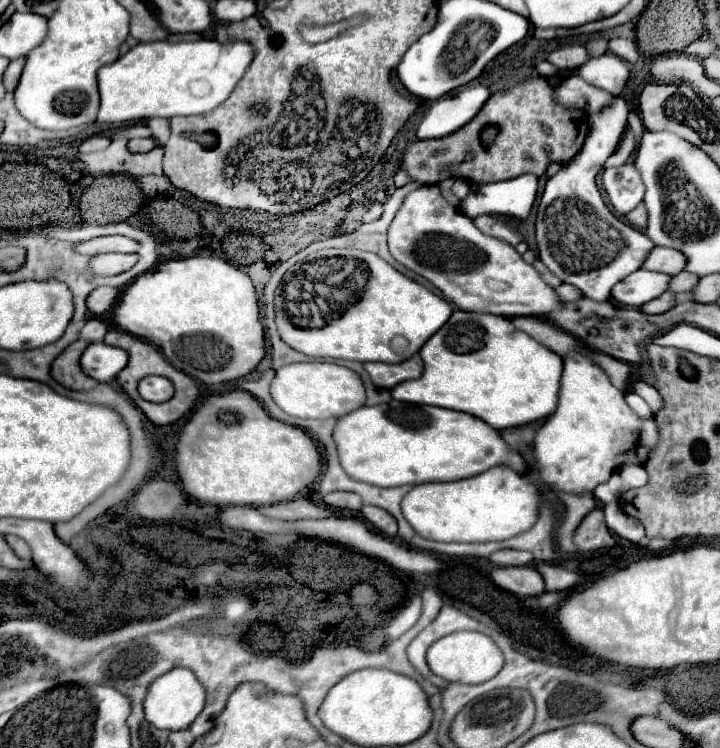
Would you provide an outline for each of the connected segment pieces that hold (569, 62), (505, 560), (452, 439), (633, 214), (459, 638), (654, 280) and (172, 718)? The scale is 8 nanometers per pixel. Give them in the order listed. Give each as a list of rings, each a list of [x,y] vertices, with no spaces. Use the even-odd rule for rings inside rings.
[[[565,44],[557,50],[553,50],[547,56],[547,60],[551,64],[555,64],[559,70],[575,70],[575,68],[581,68],[589,60],[589,54],[579,44]]]
[[[499,550],[489,556],[493,566],[531,566],[533,554],[521,550]]]
[[[399,400],[379,406],[363,406],[341,416],[333,438],[339,448],[343,470],[355,480],[381,488],[451,482],[471,478],[495,466],[509,466],[517,470],[525,466],[525,460],[507,448],[499,430],[491,428],[477,416]]]
[[[641,202],[635,210],[631,210],[627,216],[625,216],[635,228],[639,228],[639,230],[645,230],[647,228],[647,208],[645,208],[645,204]]]
[[[453,632],[449,636],[439,638],[429,650],[427,650],[427,662],[433,674],[449,680],[449,682],[461,682],[461,684],[483,684],[491,678],[495,678],[503,668],[503,652],[499,646],[481,632]]]
[[[637,270],[625,280],[617,282],[611,290],[611,296],[625,306],[643,306],[655,298],[659,298],[663,292],[667,292],[671,282],[671,276],[651,270]]]
[[[173,668],[171,672],[163,674],[149,686],[145,696],[145,718],[153,726],[161,730],[169,730],[169,732],[189,728],[189,724],[193,724],[193,720],[197,720],[199,712],[205,708],[205,696],[207,696],[205,690],[201,688],[199,680],[195,678],[191,670]]]

